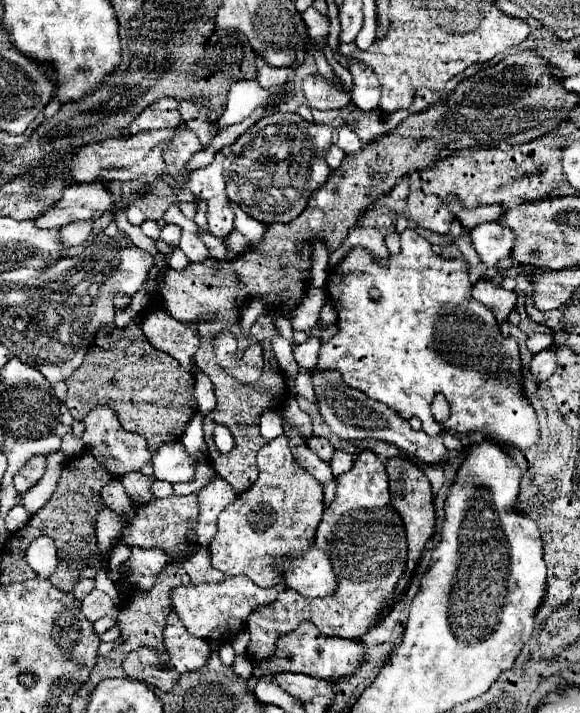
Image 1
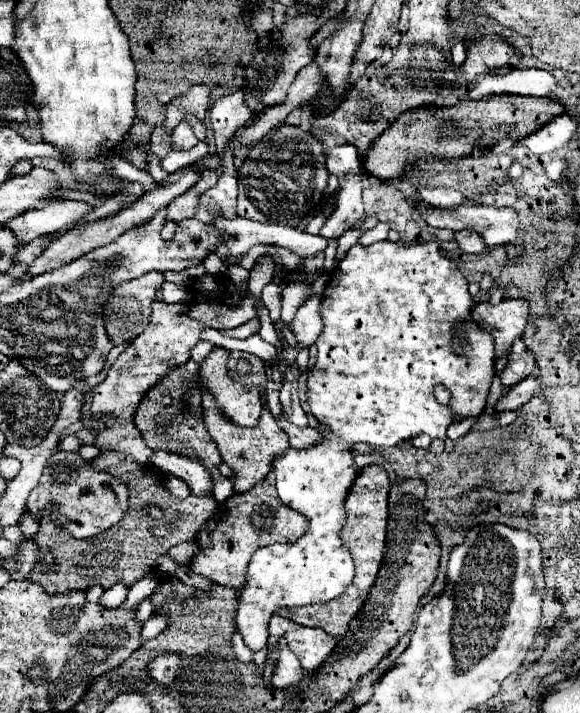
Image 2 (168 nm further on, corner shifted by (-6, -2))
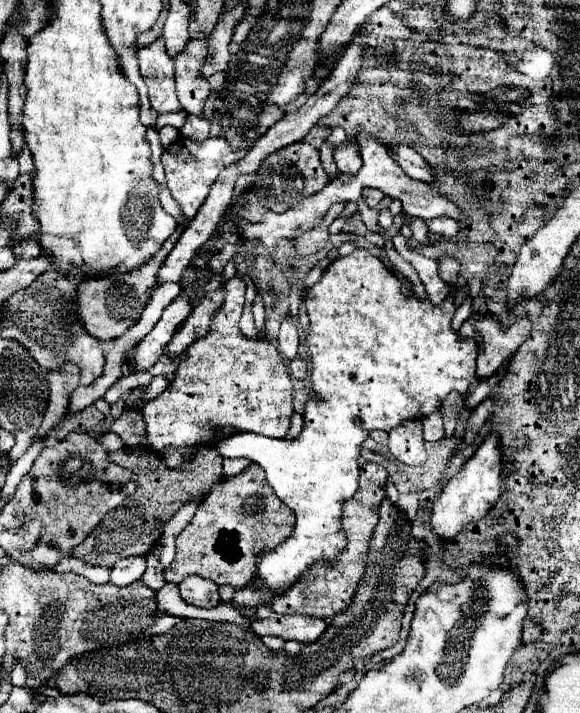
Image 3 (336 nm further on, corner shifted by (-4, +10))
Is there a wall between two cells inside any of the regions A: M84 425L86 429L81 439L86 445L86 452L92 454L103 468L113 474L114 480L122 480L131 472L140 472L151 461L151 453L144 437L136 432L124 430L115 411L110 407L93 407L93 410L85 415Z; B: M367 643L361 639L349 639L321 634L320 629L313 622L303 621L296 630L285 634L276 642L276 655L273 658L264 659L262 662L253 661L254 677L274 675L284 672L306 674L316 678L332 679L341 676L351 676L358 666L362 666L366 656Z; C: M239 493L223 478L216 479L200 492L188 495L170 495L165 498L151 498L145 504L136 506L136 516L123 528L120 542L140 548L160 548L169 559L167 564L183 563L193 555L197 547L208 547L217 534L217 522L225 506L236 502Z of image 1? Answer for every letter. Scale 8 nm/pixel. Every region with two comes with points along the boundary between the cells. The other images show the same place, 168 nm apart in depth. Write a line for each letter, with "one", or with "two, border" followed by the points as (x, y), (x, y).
A: one
B: one
C: two, border (197, 495), (198, 514), (194, 533), (199, 544)

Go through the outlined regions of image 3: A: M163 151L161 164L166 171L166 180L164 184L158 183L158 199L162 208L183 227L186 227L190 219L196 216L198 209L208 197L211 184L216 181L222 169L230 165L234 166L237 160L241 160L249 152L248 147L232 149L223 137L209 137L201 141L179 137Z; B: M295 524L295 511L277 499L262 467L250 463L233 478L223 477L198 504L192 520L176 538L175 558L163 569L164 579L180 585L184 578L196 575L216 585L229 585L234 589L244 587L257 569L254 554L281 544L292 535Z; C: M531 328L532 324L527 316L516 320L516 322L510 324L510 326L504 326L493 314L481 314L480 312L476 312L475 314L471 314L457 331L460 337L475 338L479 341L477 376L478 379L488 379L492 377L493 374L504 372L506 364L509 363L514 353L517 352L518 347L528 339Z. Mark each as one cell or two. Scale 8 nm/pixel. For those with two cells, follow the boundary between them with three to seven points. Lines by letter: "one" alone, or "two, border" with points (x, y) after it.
A: two, border (165, 183), (181, 213), (189, 220)
B: one
C: one

